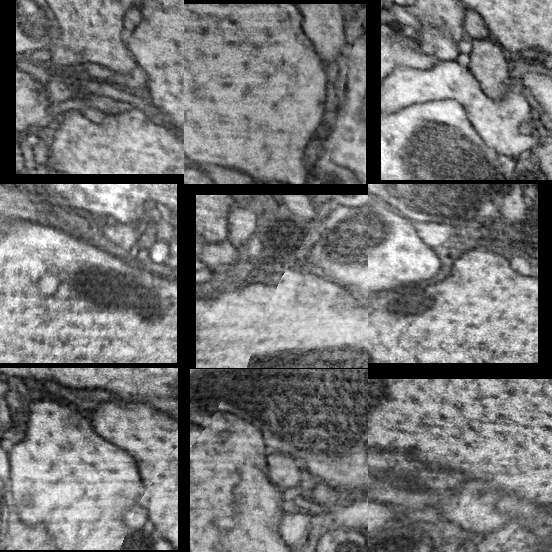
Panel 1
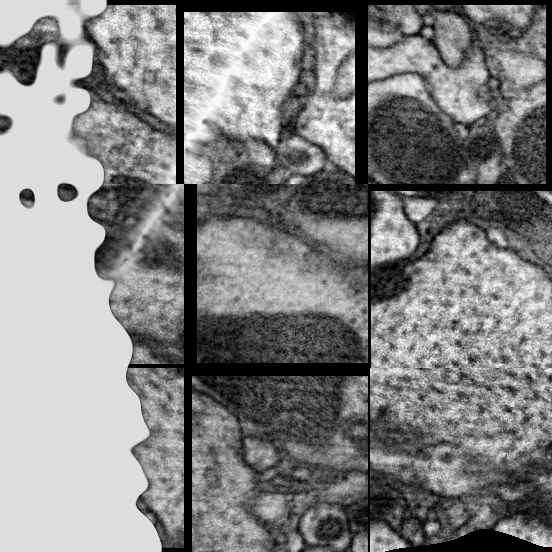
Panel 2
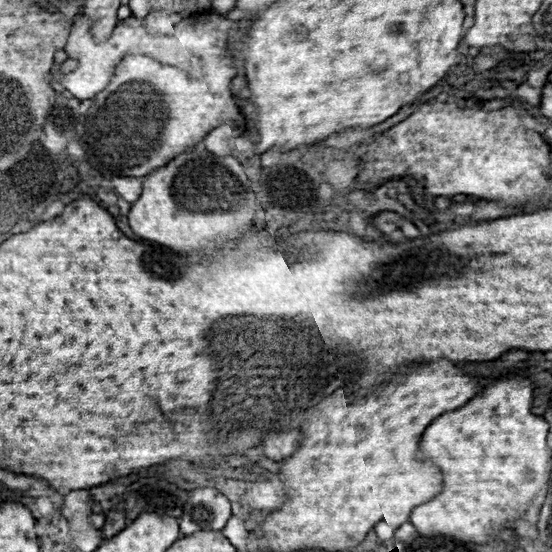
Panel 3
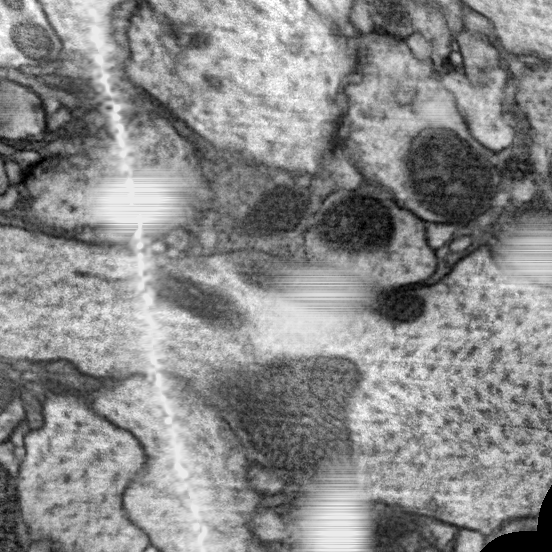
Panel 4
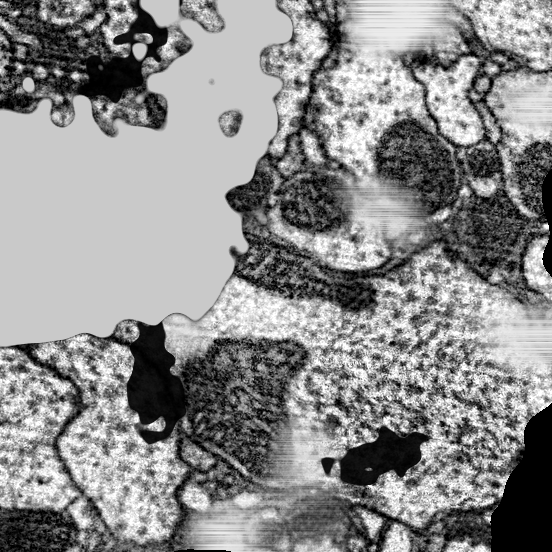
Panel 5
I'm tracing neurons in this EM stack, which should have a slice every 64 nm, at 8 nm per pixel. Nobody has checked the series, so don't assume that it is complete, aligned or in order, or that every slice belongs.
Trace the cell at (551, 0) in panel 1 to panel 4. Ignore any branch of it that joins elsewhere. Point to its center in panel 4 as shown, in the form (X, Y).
(534, 15)

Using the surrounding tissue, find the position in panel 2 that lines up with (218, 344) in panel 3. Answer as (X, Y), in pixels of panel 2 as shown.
(340, 347)

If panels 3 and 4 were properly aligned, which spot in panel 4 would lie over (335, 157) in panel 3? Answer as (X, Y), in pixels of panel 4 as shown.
(238, 175)

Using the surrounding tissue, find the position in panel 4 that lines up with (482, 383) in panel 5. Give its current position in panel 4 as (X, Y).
(538, 385)

